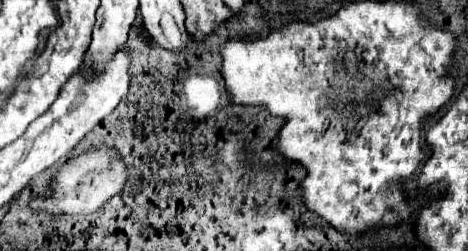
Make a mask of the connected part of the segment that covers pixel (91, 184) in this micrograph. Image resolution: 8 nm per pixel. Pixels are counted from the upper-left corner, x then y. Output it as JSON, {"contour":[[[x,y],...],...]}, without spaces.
{"contour":[[[101,146],[99,150],[91,148],[83,152],[79,158],[67,160],[61,168],[59,176],[51,182],[53,198],[51,200],[35,200],[31,202],[33,208],[41,208],[47,212],[77,212],[77,214],[91,214],[99,210],[111,196],[115,196],[125,184],[125,166],[117,160],[117,152],[113,148]]]}

